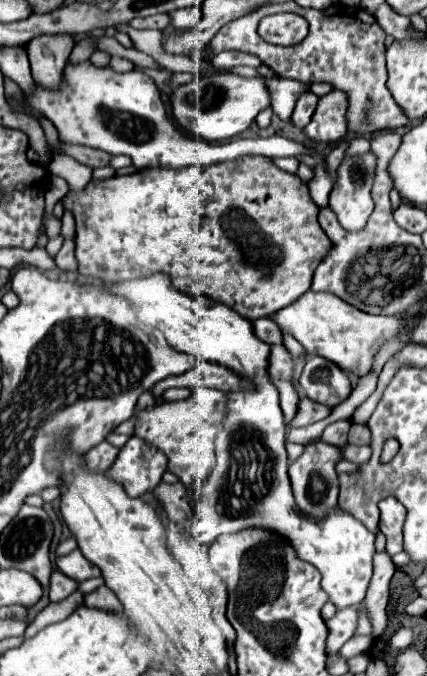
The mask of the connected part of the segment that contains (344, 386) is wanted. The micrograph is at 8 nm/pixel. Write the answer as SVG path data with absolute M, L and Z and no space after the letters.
M310 356L302 370L300 384L310 400L316 400L328 408L338 406L352 392L348 374L322 356Z

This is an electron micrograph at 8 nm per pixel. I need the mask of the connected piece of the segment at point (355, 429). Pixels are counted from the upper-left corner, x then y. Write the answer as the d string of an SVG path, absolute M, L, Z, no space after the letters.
M352 425L348 434L348 443L358 446L368 446L371 442L371 434L367 426Z

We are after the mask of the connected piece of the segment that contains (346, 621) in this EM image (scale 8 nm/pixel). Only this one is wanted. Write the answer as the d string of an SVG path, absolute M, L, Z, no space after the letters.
M358 604L358 606L350 606L350 608L342 608L342 610L338 610L338 612L334 614L334 618L330 618L330 620L326 622L326 626L328 626L326 654L336 654L336 652L342 648L342 644L344 644L346 640L352 638L354 630L356 630L356 624L358 624L358 608L360 608L360 606L362 606L362 604Z

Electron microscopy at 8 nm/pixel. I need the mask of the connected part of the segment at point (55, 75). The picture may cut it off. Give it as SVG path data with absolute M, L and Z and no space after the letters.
M40 34L34 40L30 40L28 58L34 82L46 88L60 86L62 72L72 48L74 38L70 34Z

